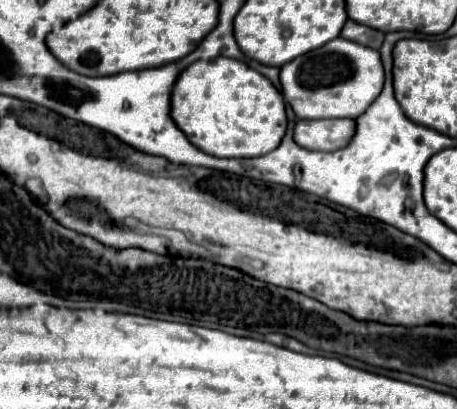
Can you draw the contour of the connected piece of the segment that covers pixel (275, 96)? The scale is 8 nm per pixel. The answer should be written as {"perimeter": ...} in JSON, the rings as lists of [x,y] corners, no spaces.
{"perimeter":[[[217,57],[191,63],[171,91],[171,119],[201,151],[215,157],[259,157],[281,143],[287,117],[281,93],[243,61]]]}

